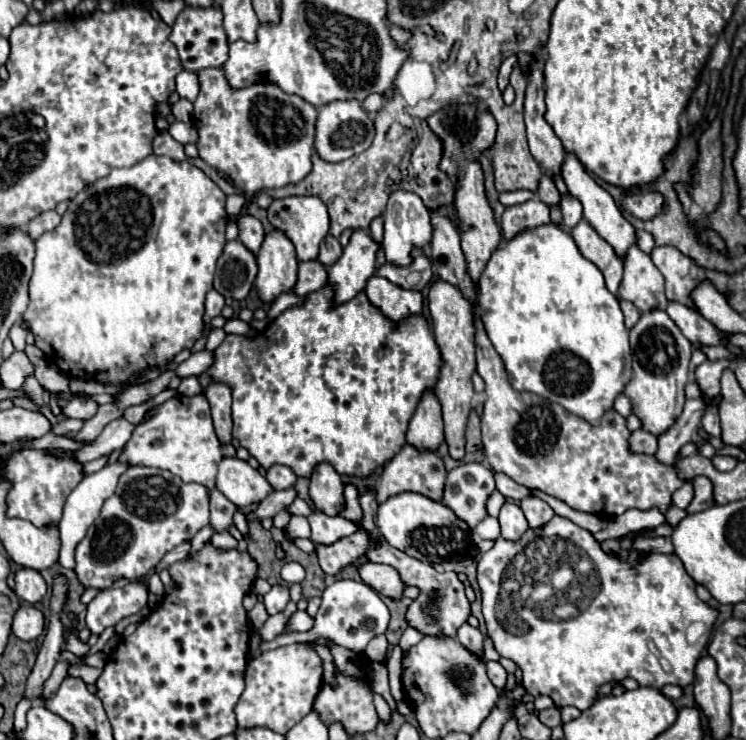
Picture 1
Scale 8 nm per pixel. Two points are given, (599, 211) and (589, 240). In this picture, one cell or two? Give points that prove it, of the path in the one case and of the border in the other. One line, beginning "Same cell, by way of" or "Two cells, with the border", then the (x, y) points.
Two cells, with the border (583, 219), (613, 247), (613, 251), (623, 260)

